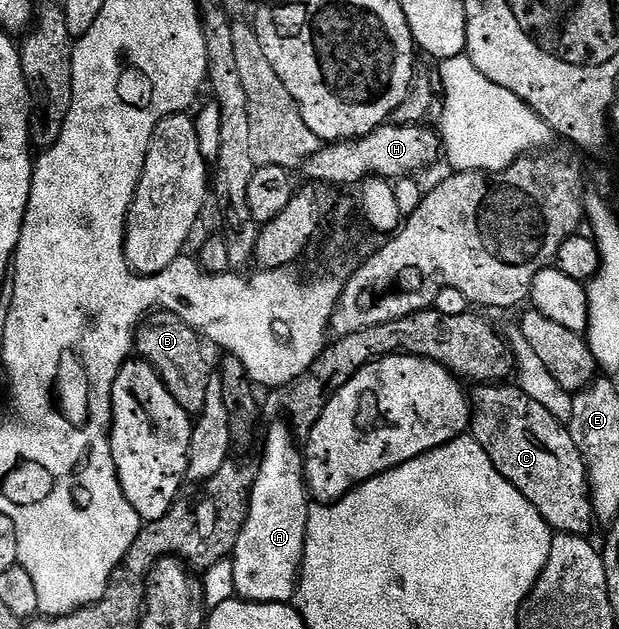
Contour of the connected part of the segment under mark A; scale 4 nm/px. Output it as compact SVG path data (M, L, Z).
M284 424L274 425L264 440L246 526L242 526L242 534L238 534L233 557L235 595L259 604L289 603L297 595L304 562L310 493L304 481L301 445L296 445L293 429Z

